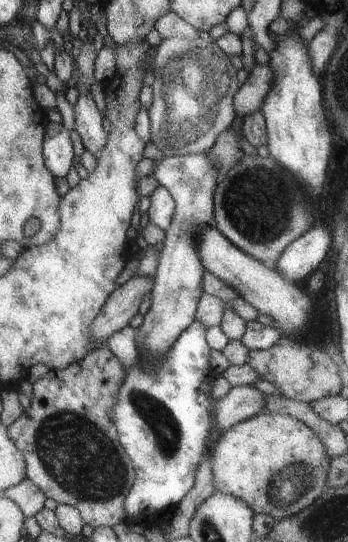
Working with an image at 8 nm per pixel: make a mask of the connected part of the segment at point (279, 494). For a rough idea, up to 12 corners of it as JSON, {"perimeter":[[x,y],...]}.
{"perimeter":[[257,413],[210,453],[213,492],[275,520],[323,492],[303,422]]}

